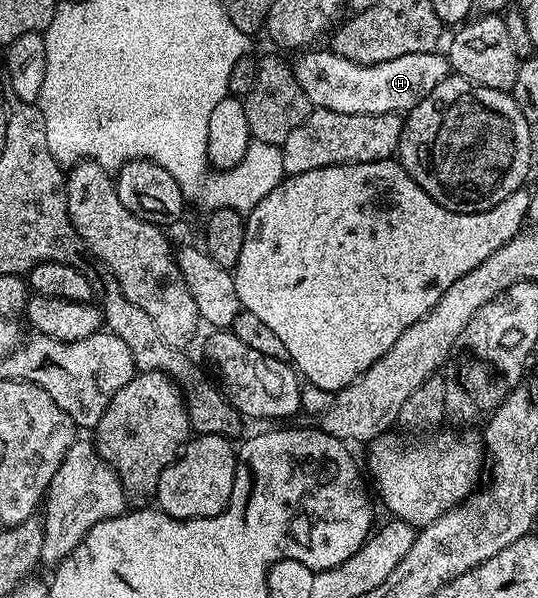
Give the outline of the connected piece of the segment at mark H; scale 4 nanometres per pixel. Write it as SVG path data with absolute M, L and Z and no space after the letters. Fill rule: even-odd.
M305 51L300 54L301 57L295 61L293 65L293 73L297 76L299 87L303 87L303 91L307 95L310 106L326 109L327 111L339 111L347 115L383 115L384 113L396 113L404 115L420 103L427 95L431 95L431 91L435 91L435 87L439 87L439 83L443 78L450 76L449 59L444 52L434 51L431 53L420 53L419 55L399 55L399 59L387 59L387 63L375 63L374 65L360 65L351 59L343 59L337 53L326 51L326 53L309 53L313 51Z

